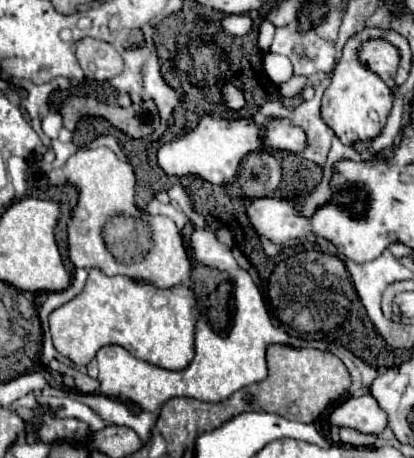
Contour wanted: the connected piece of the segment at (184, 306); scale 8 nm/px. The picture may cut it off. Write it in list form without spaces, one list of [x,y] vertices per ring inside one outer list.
[[[92,268],[88,272],[84,290],[74,300],[50,314],[50,332],[54,348],[78,366],[88,364],[102,346],[118,344],[126,346],[126,350],[130,350],[130,354],[136,358],[142,358],[154,366],[162,366],[166,370],[184,370],[190,364],[190,358],[194,358],[196,316],[192,318],[192,308],[196,310],[196,292],[188,286],[158,290],[148,284],[134,284],[124,276],[106,276],[102,270]]]

